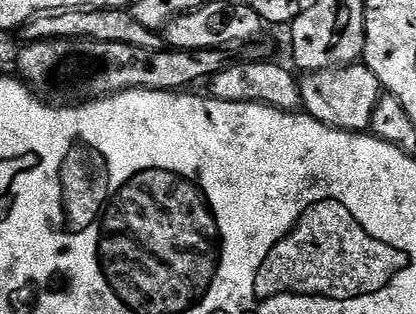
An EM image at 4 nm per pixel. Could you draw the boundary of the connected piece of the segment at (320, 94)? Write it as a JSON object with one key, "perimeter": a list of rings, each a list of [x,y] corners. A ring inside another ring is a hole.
{"perimeter":[[[363,62],[346,64],[343,68],[328,68],[307,72],[300,77],[301,108],[332,128],[343,132],[365,132],[375,110],[375,102],[382,94],[380,82]]]}

